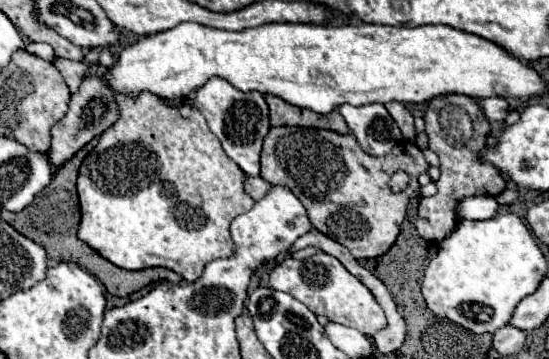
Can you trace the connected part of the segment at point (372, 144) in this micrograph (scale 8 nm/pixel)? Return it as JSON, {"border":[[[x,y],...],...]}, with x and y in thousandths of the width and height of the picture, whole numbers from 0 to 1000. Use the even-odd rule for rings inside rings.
{"border":[[[621,292],[617,315],[654,393],[658,415],[672,432],[698,437],[712,426],[712,415],[730,393],[730,365],[716,326],[705,315],[701,292]]]}

